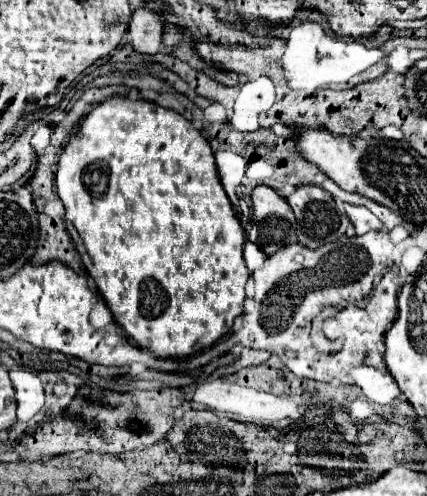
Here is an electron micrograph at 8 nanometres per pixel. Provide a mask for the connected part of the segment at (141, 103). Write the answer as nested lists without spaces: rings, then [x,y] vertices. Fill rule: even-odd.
[[[112,95],[82,117],[80,125],[70,133],[70,141],[62,147],[58,171],[56,171],[56,193],[64,203],[66,229],[76,243],[78,253],[82,255],[82,263],[90,277],[94,279],[100,295],[110,307],[118,325],[134,339],[134,343],[142,349],[148,349],[156,357],[190,357],[198,351],[214,345],[222,335],[226,335],[234,323],[234,319],[242,313],[244,305],[244,287],[248,281],[248,269],[242,259],[244,245],[244,229],[234,213],[234,207],[220,183],[214,153],[210,143],[202,137],[202,133],[180,113],[172,109],[164,109],[158,103],[150,103],[146,99],[130,101],[124,95]]]

